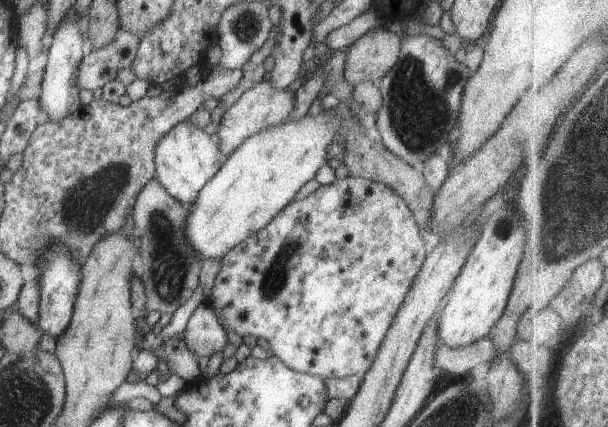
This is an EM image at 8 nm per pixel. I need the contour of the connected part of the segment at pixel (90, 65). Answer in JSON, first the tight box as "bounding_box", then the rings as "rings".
{"bounding_box":[76,27,140,91],"rings":[[[119,27],[114,41],[100,49],[88,50],[79,65],[76,85],[88,91],[100,90],[106,83],[116,80],[117,73],[130,68],[140,38]]]}

